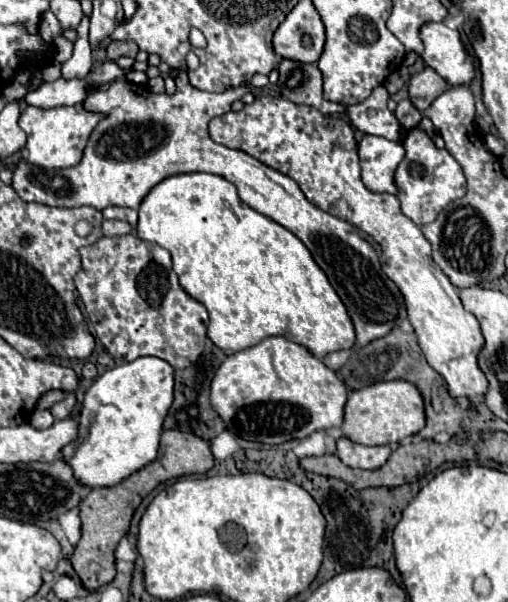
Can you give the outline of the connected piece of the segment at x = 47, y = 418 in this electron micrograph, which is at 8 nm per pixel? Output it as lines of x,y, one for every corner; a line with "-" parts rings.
35,409
35,413
31,415
31,421
29,425
35,427
35,429
47,429
53,425
53,415
49,411
41,411
41,409

